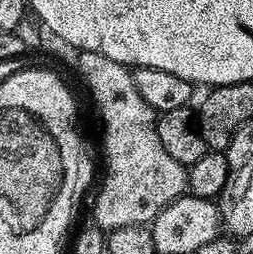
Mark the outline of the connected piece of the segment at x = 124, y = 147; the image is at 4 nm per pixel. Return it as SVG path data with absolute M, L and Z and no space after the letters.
M80 51L75 60L75 68L99 111L99 120L103 123L103 160L107 163L107 177L99 188L99 197L95 200L95 216L93 222L103 229L104 233L117 230L121 226L150 225L152 220L161 214L165 206L169 206L187 192L187 168L181 162L173 162L169 158L165 146L161 146L161 138L157 134L157 114L141 98L141 90L137 90L132 69L121 62L113 62L113 58L105 58L105 54Z

